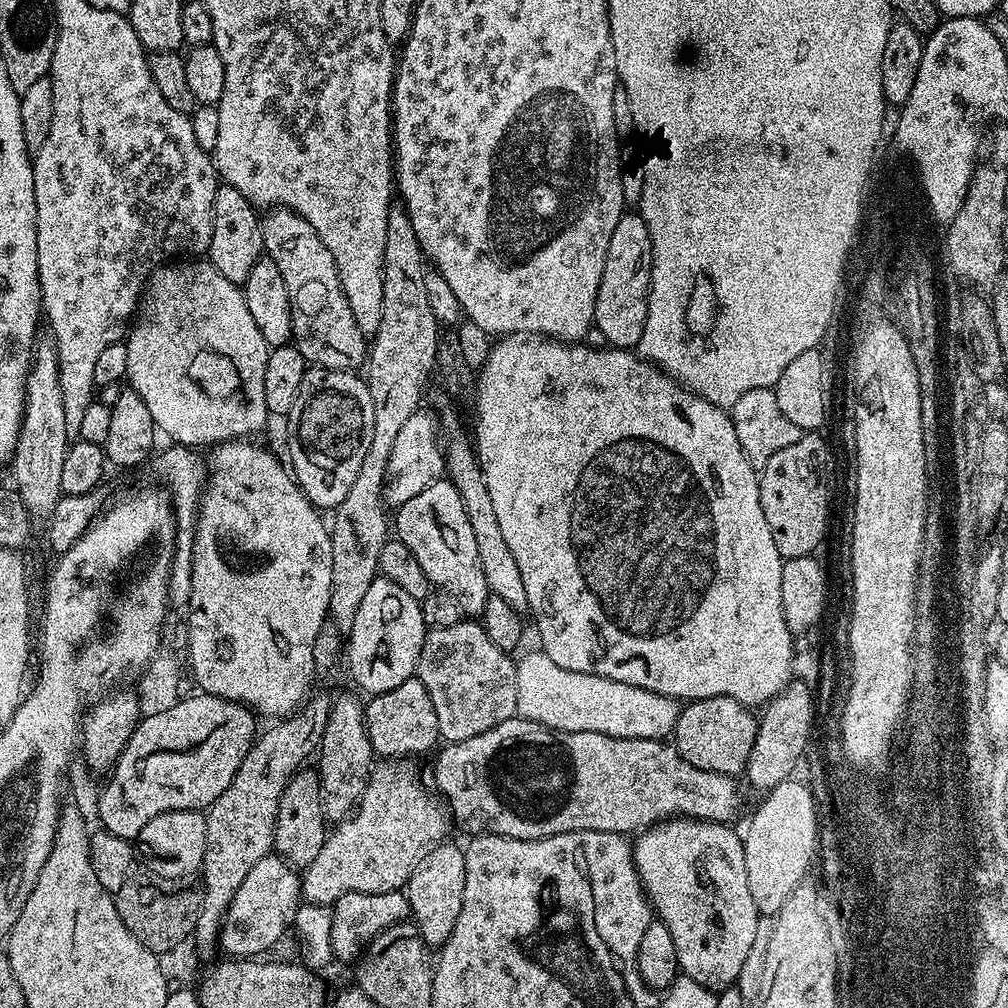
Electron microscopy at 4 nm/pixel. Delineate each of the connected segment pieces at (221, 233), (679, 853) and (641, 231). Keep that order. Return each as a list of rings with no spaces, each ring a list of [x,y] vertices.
[[[221,183],[214,194],[214,210],[212,211],[212,225],[214,234],[210,238],[207,259],[222,274],[222,278],[230,278],[238,286],[243,286],[246,278],[250,278],[250,270],[254,262],[264,252],[264,239],[260,229],[261,217],[257,209],[245,196],[238,194],[234,186]]]
[[[673,818],[639,833],[634,840],[632,857],[659,923],[667,926],[674,938],[680,972],[713,990],[733,987],[752,956],[752,947],[760,936],[762,923],[758,906],[754,906],[754,894],[750,894],[750,882],[746,878],[746,854],[741,833],[736,833],[728,824]]]
[[[625,214],[620,217],[618,226],[614,226],[614,235],[610,238],[610,250],[606,252],[606,270],[602,272],[602,282],[598,286],[598,298],[594,308],[594,328],[598,333],[601,332],[605,336],[607,343],[614,348],[635,349],[642,338],[642,330],[646,330],[646,314],[648,313],[648,289],[652,287],[652,243],[650,242],[650,230],[646,226],[646,222],[638,214]]]

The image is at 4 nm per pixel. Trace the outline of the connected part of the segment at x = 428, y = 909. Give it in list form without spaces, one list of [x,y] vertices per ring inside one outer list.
[[[445,842],[434,850],[430,850],[430,854],[426,854],[426,858],[422,858],[422,862],[418,862],[418,866],[414,866],[406,885],[411,919],[425,944],[429,946],[443,946],[454,930],[454,922],[458,922],[458,914],[462,914],[462,894],[466,890],[466,858],[464,857],[464,848],[452,843]]]

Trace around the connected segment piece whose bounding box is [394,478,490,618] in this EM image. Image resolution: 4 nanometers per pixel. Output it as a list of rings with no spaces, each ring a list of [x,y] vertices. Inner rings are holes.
[[[441,478],[436,480],[422,494],[410,498],[410,502],[399,505],[394,516],[394,532],[401,542],[418,558],[418,566],[426,574],[426,578],[437,589],[454,594],[462,606],[465,617],[476,618],[484,611],[489,598],[486,586],[486,574],[482,574],[482,562],[478,558],[478,542],[474,540],[474,530],[470,530],[470,522],[466,516],[466,506],[462,504],[462,494],[452,485],[451,480]]]

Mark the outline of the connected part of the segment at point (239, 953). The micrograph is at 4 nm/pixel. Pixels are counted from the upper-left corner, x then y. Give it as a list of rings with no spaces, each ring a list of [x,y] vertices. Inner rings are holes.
[[[279,854],[263,856],[254,870],[246,874],[246,882],[238,886],[238,894],[230,902],[220,925],[219,947],[225,948],[232,958],[263,957],[263,952],[274,947],[283,938],[284,931],[293,927],[296,909],[301,903],[302,880],[297,869]]]

